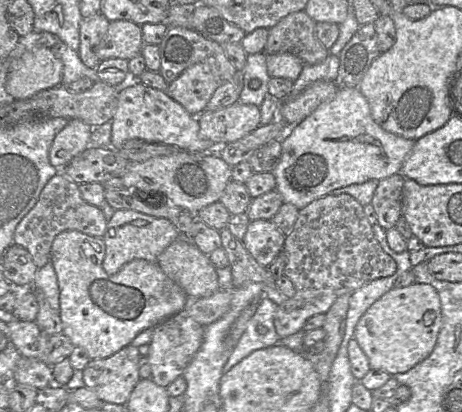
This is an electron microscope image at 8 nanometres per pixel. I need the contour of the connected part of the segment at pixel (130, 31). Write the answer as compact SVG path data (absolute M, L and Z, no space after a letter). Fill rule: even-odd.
M128 20L110 21L108 29L94 48L100 61L110 58L130 60L141 54L144 45L141 26Z

